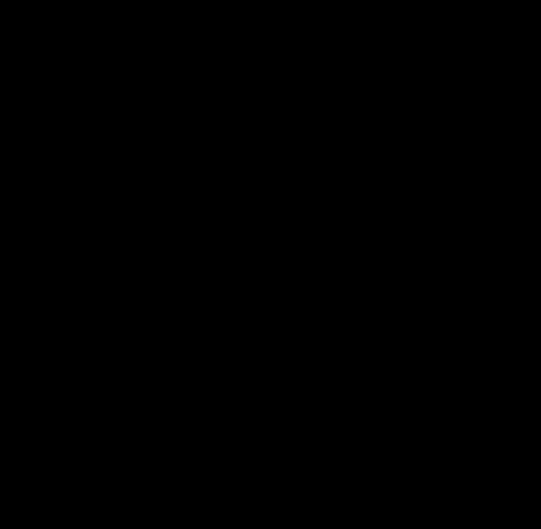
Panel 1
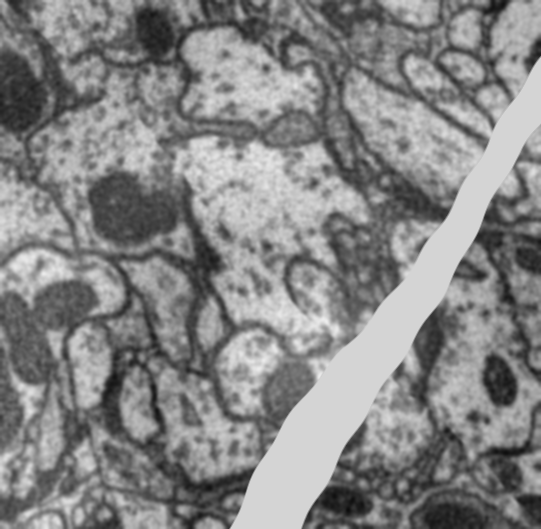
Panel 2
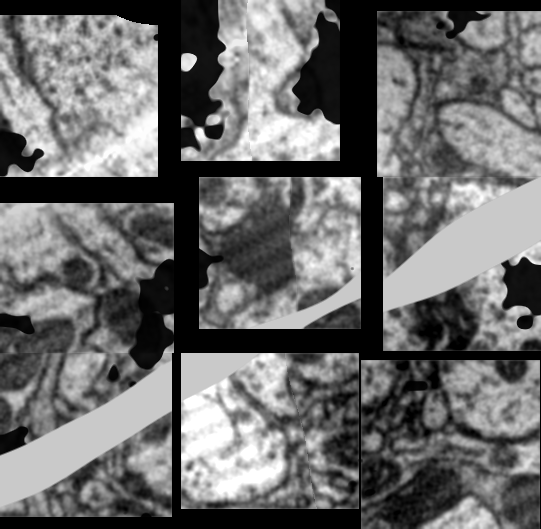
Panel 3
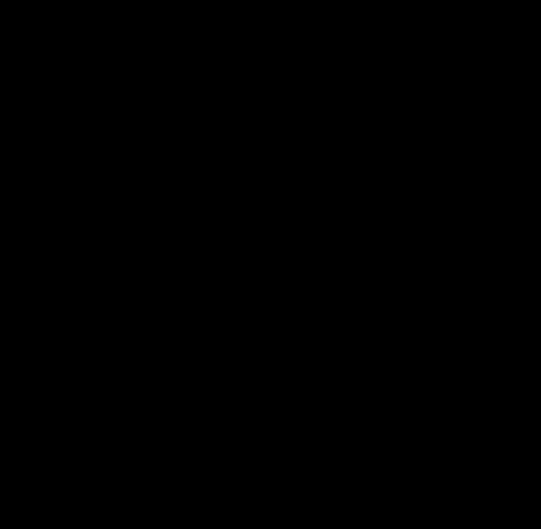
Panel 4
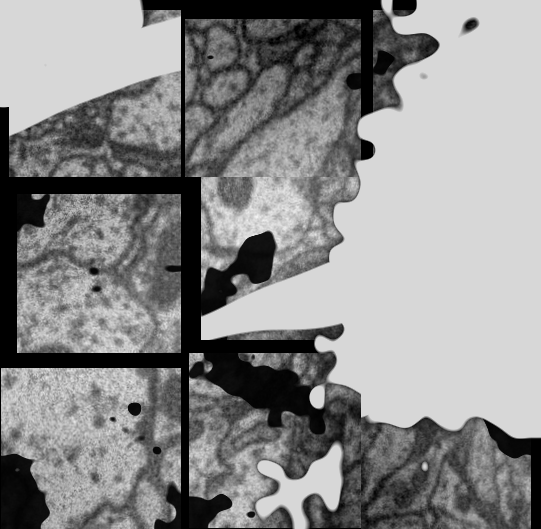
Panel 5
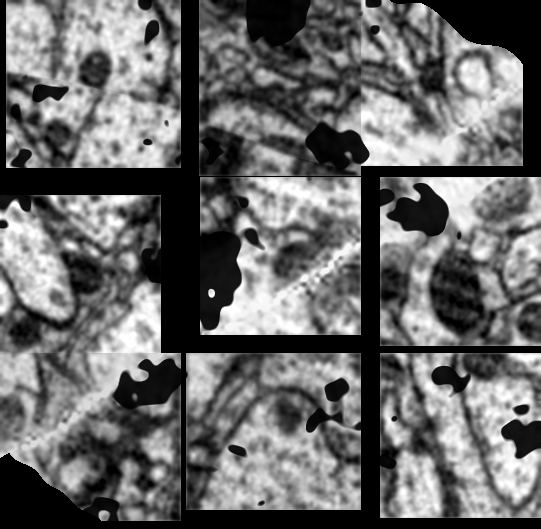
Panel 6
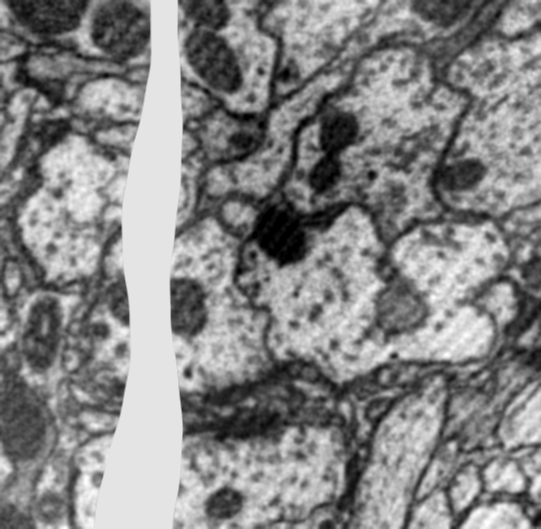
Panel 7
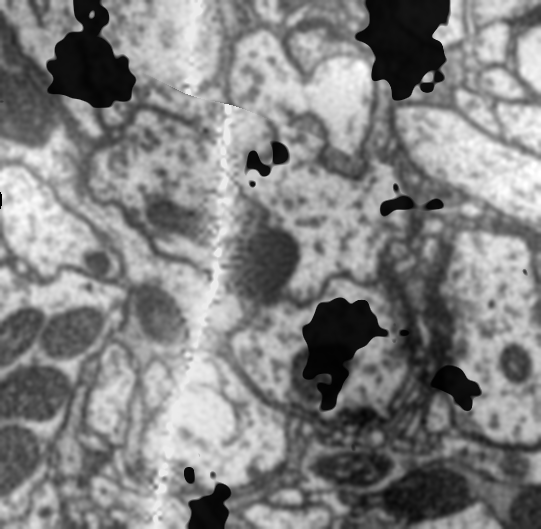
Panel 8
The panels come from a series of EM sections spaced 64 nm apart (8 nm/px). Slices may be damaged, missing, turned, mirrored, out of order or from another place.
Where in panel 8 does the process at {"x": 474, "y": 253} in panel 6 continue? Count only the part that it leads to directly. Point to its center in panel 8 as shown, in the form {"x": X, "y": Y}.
{"x": 154, "y": 381}

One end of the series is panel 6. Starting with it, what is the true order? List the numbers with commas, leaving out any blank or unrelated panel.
6, 3, 8, 7, 2, 5

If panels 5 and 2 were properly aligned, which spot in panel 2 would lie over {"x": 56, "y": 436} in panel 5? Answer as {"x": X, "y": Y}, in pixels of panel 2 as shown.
{"x": 248, "y": 218}

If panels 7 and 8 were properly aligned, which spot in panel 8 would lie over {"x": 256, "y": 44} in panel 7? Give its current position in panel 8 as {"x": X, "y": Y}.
{"x": 65, "y": 287}

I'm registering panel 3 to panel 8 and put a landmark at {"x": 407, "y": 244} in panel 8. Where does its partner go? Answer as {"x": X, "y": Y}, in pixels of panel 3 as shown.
{"x": 406, "y": 197}

